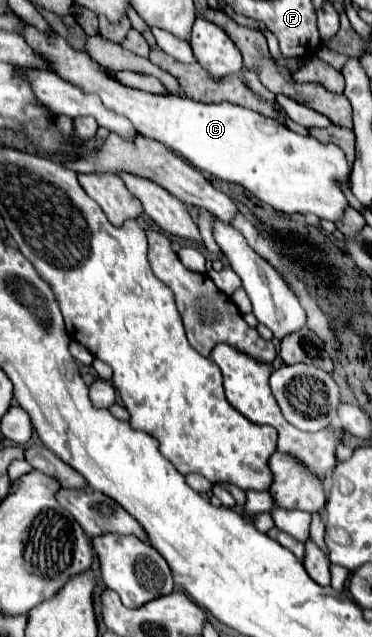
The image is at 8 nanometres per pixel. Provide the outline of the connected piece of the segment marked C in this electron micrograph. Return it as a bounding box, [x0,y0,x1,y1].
[24,25,352,223]

